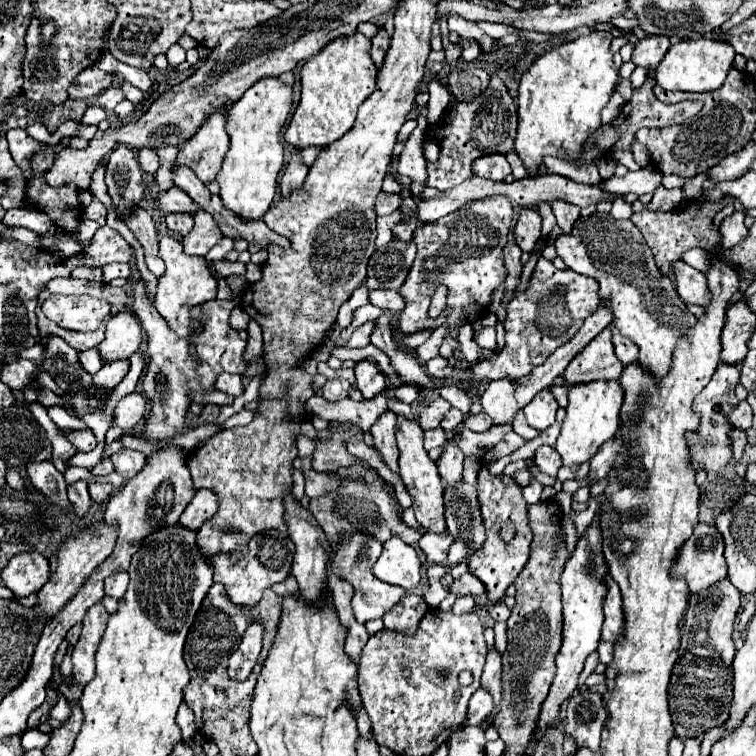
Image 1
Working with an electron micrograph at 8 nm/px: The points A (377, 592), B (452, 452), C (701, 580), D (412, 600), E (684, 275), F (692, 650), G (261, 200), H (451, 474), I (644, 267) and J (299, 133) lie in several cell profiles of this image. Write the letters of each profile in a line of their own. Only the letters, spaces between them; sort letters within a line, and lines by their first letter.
A
B H
C
D
E
F
G
I
J

